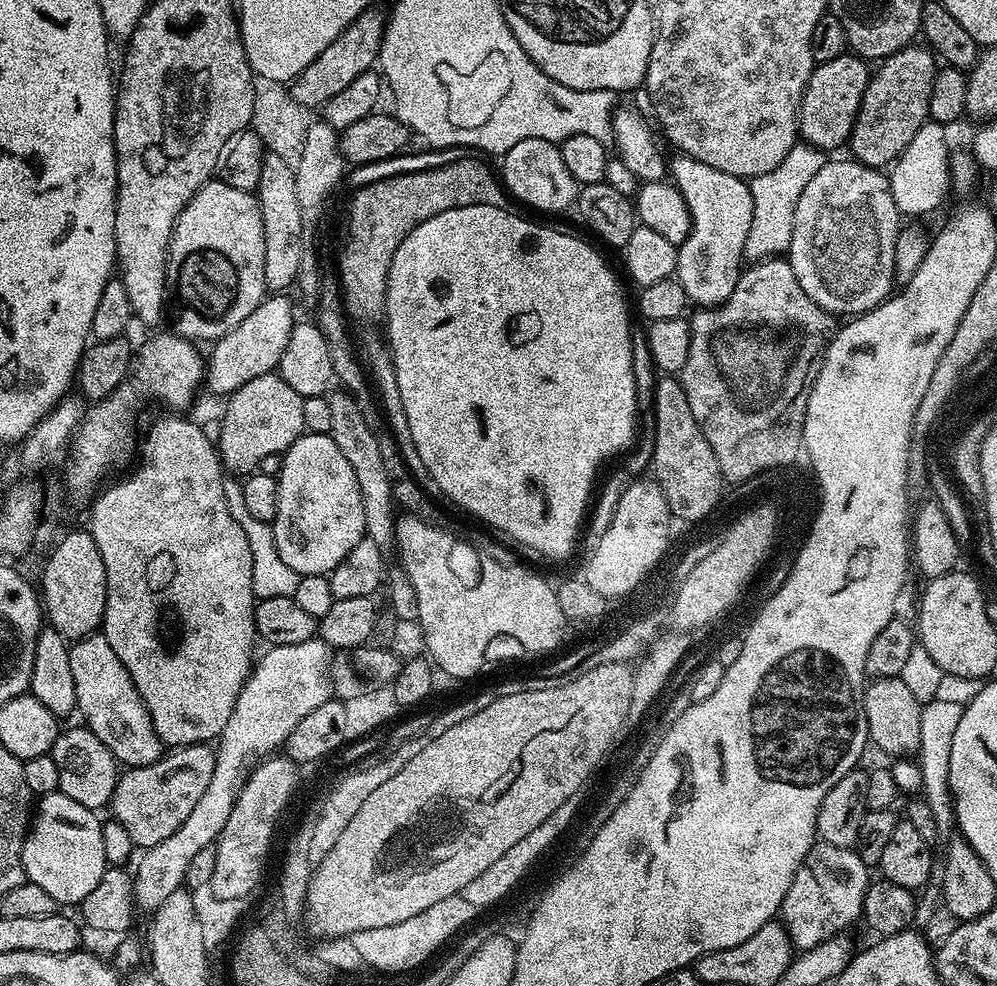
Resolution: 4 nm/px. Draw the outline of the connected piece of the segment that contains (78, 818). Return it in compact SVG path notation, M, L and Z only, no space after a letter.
M59 790L39 797L34 812L34 819L22 846L22 866L27 883L42 886L42 890L46 890L46 894L50 894L50 898L54 898L57 905L79 906L86 898L86 894L91 894L94 886L98 886L105 868L109 867L106 850L102 846L101 817L96 817L99 815L93 809L74 802L74 798Z

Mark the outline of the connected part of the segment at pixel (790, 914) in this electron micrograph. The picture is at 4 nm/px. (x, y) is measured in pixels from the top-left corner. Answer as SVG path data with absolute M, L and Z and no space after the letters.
M823 842L813 844L802 866L798 866L794 882L790 882L790 890L786 890L786 898L778 913L788 937L792 939L793 949L814 948L847 933L848 927L861 919L870 883L868 872L869 865L862 862L859 851Z

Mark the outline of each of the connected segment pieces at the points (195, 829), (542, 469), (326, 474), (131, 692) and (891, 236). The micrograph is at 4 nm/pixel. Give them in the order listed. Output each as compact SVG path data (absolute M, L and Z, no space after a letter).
M313 638L306 642L298 642L298 646L269 647L267 651L268 653L261 660L259 657L255 661L252 671L248 673L244 689L238 694L238 702L234 702L234 714L230 714L230 722L226 722L222 734L218 737L218 743L214 748L216 754L214 778L210 778L210 786L206 786L202 798L198 798L194 810L190 810L189 816L186 817L186 822L182 822L182 826L178 826L174 834L170 834L166 842L158 842L158 846L143 849L139 853L140 861L138 861L139 856L135 861L137 864L136 868L134 867L132 888L136 892L135 903L139 907L141 904L146 910L145 913L155 912L158 906L162 906L162 902L166 902L166 898L170 898L170 894L174 894L174 890L185 887L186 866L190 866L190 861L198 855L198 850L206 850L215 845L217 838L222 834L222 826L226 826L230 818L230 810L242 790L249 769L261 758L283 749L294 726L298 726L298 722L302 722L306 714L316 710L331 697L328 665L331 664L332 652L322 639Z
M458 206L454 210L442 210L442 214L434 214L434 218L426 218L406 238L402 238L402 246L394 250L394 262L390 262L390 274L388 275L388 289L384 299L383 319L388 319L388 340L386 347L392 353L394 362L394 374L398 378L398 394L402 394L402 407L406 412L406 419L409 423L411 437L414 438L415 449L418 450L419 457L422 458L423 465L429 472L430 478L434 478L440 487L440 496L443 499L453 500L464 512L469 512L472 516L477 516L484 524L489 524L492 528L497 528L500 532L505 532L512 540L517 540L520 544L525 544L528 548L533 548L536 552L541 552L544 556L568 556L572 552L572 547L576 544L576 535L580 532L580 523L584 520L584 511L588 508L588 495L592 492L592 479L596 476L596 471L607 462L611 456L619 457L627 453L632 447L636 433L638 431L638 413L636 411L636 387L634 386L634 366L632 365L632 333L633 325L628 325L628 304L624 301L624 296L620 293L620 284L616 281L614 273L608 269L608 264L587 244L584 240L579 240L576 236L571 236L568 232L559 232L556 228L547 228L544 224L535 224L532 220L527 220L524 216L519 216L516 212L508 212L507 207L498 206Z
M320 431L321 433L311 432L299 436L289 446L287 452L283 453L280 461L280 475L276 482L278 486L278 514L271 522L274 542L278 546L278 554L282 554L282 562L286 562L286 566L290 566L290 570L294 570L301 577L327 576L329 572L333 572L338 566L338 562L342 562L342 558L346 558L346 554L350 554L350 550L354 550L354 546L358 546L358 542L365 539L364 527L366 526L365 515L362 514L362 494L358 494L358 478L354 478L354 469L351 468L350 462L346 462L342 450L338 450L338 446L334 446L331 436L323 431Z
M97 630L91 632L89 636L84 636L81 640L75 641L69 647L70 671L74 673L74 694L76 695L76 707L79 715L84 715L83 723L91 730L95 736L114 754L114 758L121 765L128 768L137 768L146 766L160 759L162 755L162 745L158 734L152 725L150 714L146 710L146 702L138 694L126 666L110 650L110 642L106 642L103 631Z
M854 158L829 159L806 185L794 212L793 237L786 259L813 302L833 317L851 318L876 308L893 295L896 284L894 250L902 214L894 202L888 176L881 169L859 164Z

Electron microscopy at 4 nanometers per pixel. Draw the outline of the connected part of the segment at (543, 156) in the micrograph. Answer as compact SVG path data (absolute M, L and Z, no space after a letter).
M526 138L518 142L518 146L510 146L510 150L503 153L502 160L502 183L511 199L513 196L540 212L564 212L575 205L578 185L574 174L566 170L566 162L562 162L559 143L542 138Z

